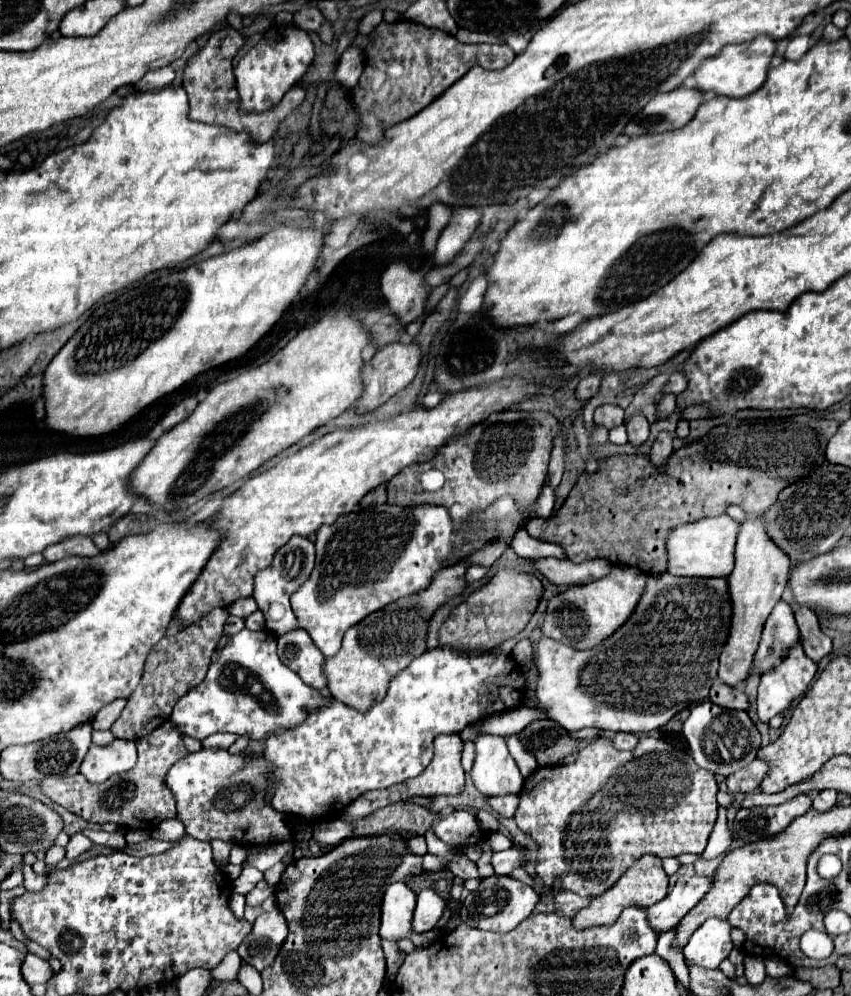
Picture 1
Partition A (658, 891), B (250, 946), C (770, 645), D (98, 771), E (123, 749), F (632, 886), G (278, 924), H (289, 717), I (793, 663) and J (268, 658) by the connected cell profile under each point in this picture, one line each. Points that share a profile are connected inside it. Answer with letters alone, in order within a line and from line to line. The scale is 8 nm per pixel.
A F
B G
C
D E
H J
I

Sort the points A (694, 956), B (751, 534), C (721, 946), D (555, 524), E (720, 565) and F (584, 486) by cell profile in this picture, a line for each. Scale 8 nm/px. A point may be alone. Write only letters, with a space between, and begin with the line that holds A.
A C
B
D F
E

